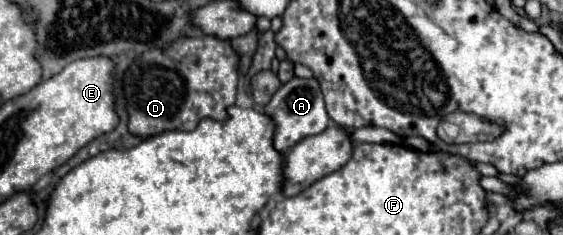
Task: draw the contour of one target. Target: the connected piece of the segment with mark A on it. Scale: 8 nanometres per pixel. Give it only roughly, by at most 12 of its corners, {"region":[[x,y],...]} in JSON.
{"region":[[294,77],[264,105],[274,149],[330,125],[316,79]]}

